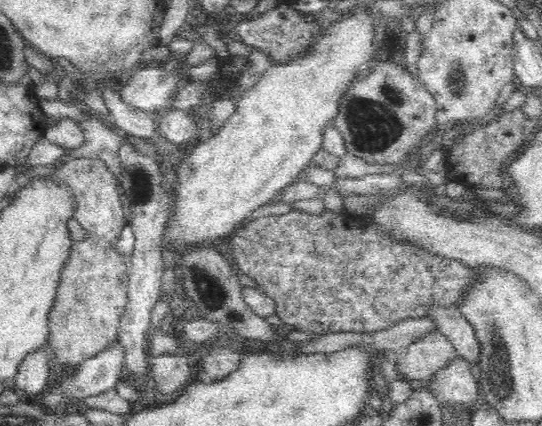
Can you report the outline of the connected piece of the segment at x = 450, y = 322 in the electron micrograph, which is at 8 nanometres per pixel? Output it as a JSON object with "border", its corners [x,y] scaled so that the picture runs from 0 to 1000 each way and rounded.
{"border":[[[797,718],[797,730],[788,746],[799,746],[804,777],[814,779],[843,822],[843,833],[858,847],[884,854],[887,838],[887,805],[880,798],[873,765],[854,742],[847,723]]]}

